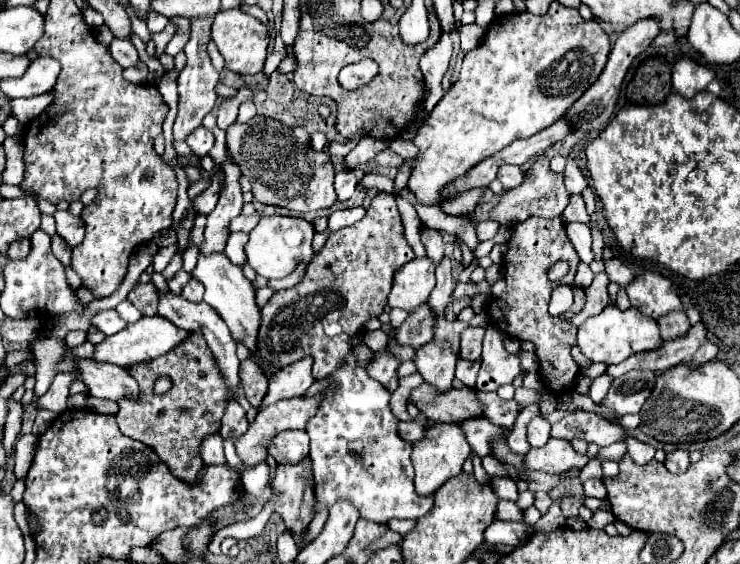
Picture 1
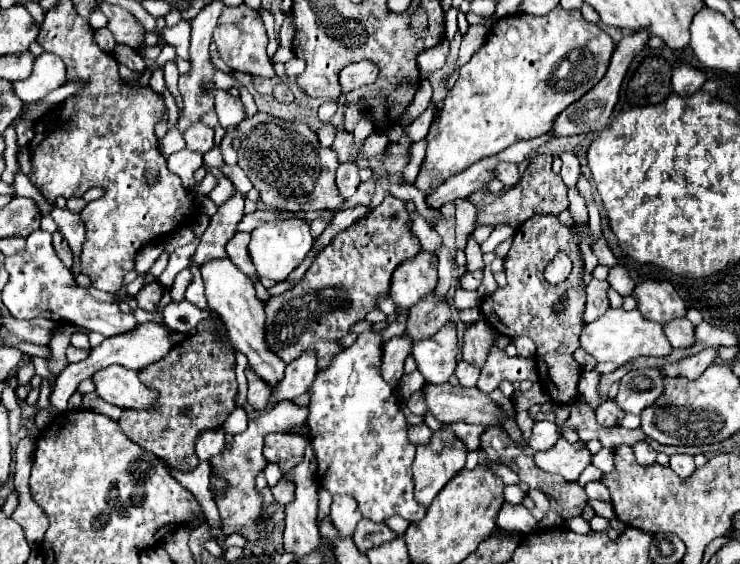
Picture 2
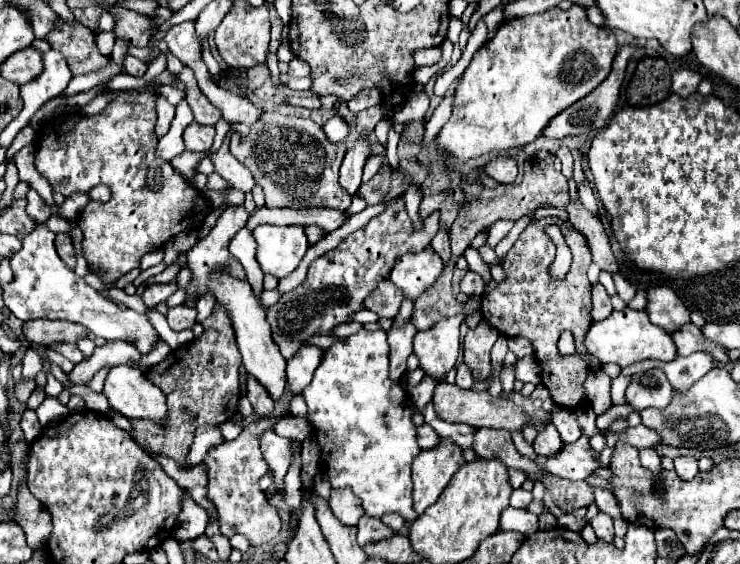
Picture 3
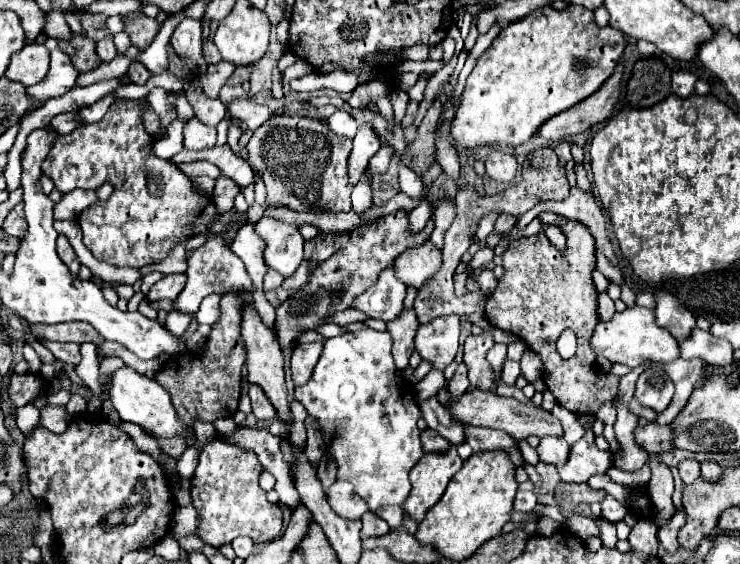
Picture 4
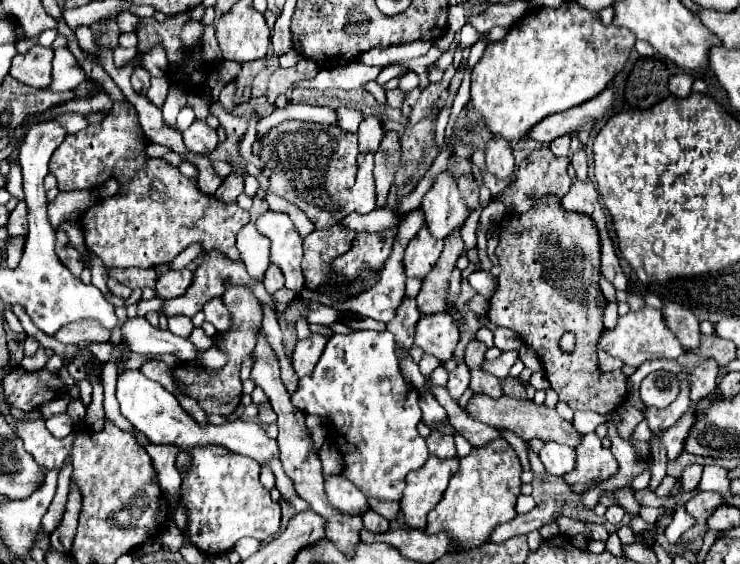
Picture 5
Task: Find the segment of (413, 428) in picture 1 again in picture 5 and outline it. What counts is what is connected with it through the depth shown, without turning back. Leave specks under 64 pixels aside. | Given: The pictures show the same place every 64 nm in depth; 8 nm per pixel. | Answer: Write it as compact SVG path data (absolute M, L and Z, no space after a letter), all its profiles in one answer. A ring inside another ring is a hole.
M432 430L430 436L426 438L426 444L428 444L428 450L430 450L432 456L438 456L438 458L456 456L456 448L454 448L454 438L452 436L446 436L446 434L440 434L440 432Z

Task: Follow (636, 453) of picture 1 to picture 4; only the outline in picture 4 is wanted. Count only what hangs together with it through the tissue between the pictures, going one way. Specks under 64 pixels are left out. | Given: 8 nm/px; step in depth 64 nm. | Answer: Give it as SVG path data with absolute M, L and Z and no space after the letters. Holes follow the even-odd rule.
M648 454L646 464L650 466L652 478L648 482L648 492L656 510L656 524L662 526L664 522L670 520L674 514L674 504L672 504L672 492L674 492L674 480L672 472L664 462L658 462L656 454Z

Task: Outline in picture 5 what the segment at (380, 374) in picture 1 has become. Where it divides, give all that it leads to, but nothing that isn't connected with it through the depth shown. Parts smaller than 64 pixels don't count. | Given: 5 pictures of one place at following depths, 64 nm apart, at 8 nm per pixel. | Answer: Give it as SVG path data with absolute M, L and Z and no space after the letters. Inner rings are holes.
M404 300L396 312L396 318L392 318L386 326L388 326L388 332L394 334L396 338L396 344L408 352L414 344L414 330L416 330L416 324L420 320L420 312L416 308L416 302L414 300Z

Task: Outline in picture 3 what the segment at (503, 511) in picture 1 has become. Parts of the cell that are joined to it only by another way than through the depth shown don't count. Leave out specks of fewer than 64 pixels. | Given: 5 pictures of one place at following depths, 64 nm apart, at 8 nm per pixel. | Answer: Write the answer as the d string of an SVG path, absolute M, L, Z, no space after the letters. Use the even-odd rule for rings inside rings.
M508 506L500 516L500 528L502 530L516 530L516 532L530 536L534 530L538 530L538 516L528 510Z

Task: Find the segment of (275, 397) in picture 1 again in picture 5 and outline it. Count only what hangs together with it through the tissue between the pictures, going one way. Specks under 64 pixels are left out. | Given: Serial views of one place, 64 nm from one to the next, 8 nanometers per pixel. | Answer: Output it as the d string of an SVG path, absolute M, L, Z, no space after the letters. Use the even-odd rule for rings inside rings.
M310 334L308 338L298 340L292 354L292 366L298 378L304 378L308 376L308 372L312 372L312 368L316 366L316 360L320 360L320 352L324 352L326 342L328 338L320 334Z

